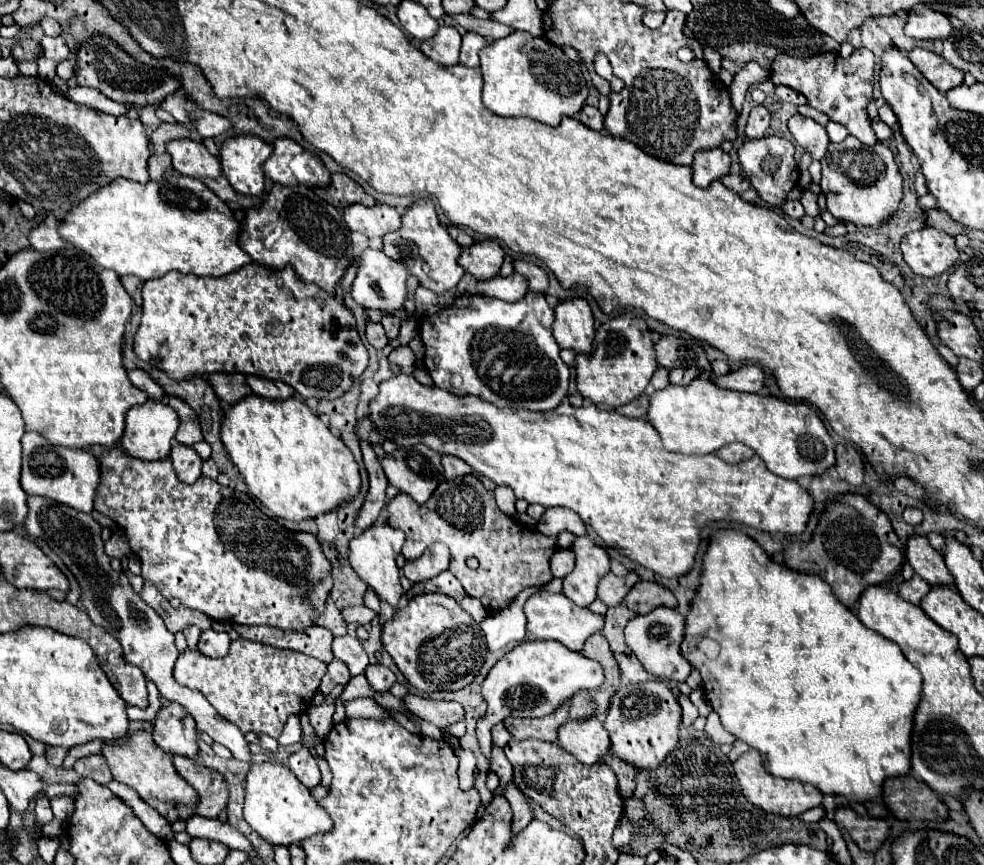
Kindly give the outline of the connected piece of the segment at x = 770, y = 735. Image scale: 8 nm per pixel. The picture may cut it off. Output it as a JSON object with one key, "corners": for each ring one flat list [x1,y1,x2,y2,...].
{"corners":[[720,528,714,530,706,554,702,556,702,570,700,570,700,584,696,588,694,598,690,600,690,610,686,614,684,626,684,640,680,644,682,656,694,666,702,680,704,680,704,694,712,710,720,716,722,726,734,734,738,740,746,742,754,750,762,754,766,770,780,778,800,780,812,786,818,786,824,794,842,794,848,800,872,800,882,794,882,782,890,776,900,776,910,772,910,710,914,710,914,702,918,700,918,690,922,690,922,676,910,662,906,662,902,650,894,646,882,634,866,628,838,598,834,598,830,586,822,582,816,574,800,574,774,562,762,546,752,540,748,534]]}

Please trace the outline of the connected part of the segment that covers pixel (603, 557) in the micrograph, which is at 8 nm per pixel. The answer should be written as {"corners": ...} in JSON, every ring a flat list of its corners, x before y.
{"corners":[[578,536,570,550,576,556,574,570,564,578,564,594,578,606,588,606,596,600,598,582,610,572,608,552,586,536]]}

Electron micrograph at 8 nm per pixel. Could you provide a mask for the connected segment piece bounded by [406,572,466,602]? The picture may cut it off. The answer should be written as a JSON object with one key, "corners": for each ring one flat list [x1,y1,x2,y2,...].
{"corners":[[442,572,438,574,438,578,432,578,430,582,420,582,420,584,414,584,408,592,406,592,406,598,414,598,414,596,420,596,420,594,428,594,428,592,438,592,438,594,446,594,450,598,454,598,456,602,460,602,466,592,462,590,462,584,450,574,450,572]]}

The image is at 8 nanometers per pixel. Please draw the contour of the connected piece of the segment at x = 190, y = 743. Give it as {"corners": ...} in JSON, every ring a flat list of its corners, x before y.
{"corners":[[170,704,168,708,160,708,156,714,154,742,172,756,184,756,196,760,198,756,198,734,194,718,182,706]]}

